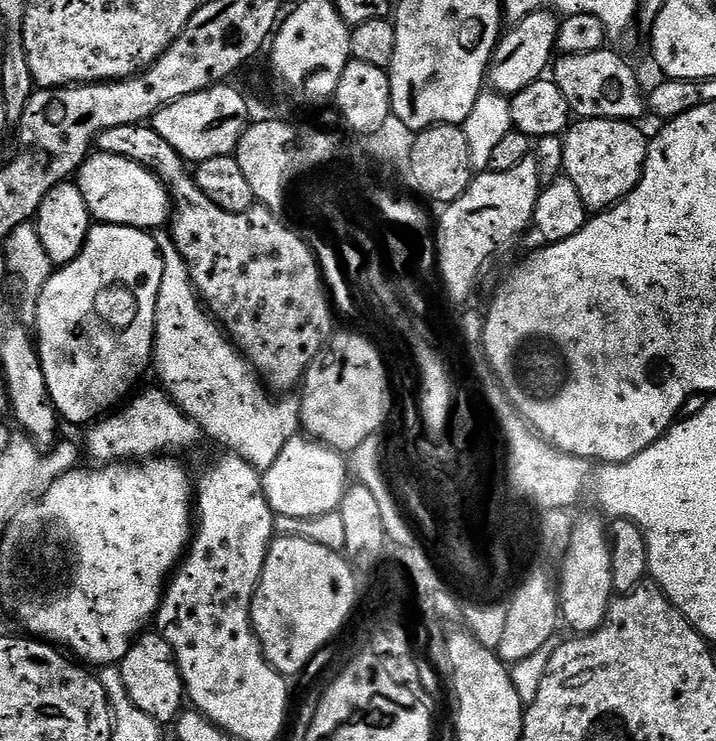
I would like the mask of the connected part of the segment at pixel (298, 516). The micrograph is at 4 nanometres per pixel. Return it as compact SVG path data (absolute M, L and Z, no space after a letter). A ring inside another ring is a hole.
M298 434L282 446L282 454L263 473L264 493L268 505L277 517L289 516L292 520L305 522L339 509L343 496L350 487L350 464L341 453L319 440Z

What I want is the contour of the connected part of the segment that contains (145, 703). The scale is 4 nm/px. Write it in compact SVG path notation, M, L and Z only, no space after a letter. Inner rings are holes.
M144 634L133 640L118 667L122 682L126 682L126 694L130 694L134 706L138 706L142 714L150 714L150 718L172 722L179 717L186 704L184 679L176 664L176 655L167 640L159 634L151 635Z

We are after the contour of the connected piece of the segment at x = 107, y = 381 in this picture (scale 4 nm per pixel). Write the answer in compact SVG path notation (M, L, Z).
M96 222L89 230L78 258L57 267L46 286L42 286L42 294L37 302L34 336L38 341L48 399L63 421L81 426L91 425L97 418L115 409L133 391L131 388L143 374L144 367L147 364L149 367L156 342L156 307L163 269L164 259L151 231Z

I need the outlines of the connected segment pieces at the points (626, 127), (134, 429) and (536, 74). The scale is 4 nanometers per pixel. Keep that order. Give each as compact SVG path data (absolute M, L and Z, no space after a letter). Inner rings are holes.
M577 119L564 133L564 170L574 186L578 186L578 194L582 194L582 202L593 213L599 214L612 208L626 199L638 186L644 173L644 163L648 157L649 137L644 137L639 123L630 120L581 120Z
M156 388L141 396L133 395L119 410L97 419L87 429L86 452L88 450L94 459L100 460L96 462L136 462L141 458L156 458L167 453L164 452L167 448L192 448L202 440L199 426L180 411L167 392Z
M541 10L529 16L523 16L521 20L515 21L511 25L512 29L509 32L507 29L501 35L499 44L496 45L496 52L492 55L492 63L486 77L487 83L495 91L499 92L501 96L511 98L517 96L522 90L526 90L535 80L541 79L547 73L544 71L547 68L549 71L550 65L553 63L554 55L552 56L552 52L555 53L557 51L556 39L558 38L560 21L561 17L551 10Z

